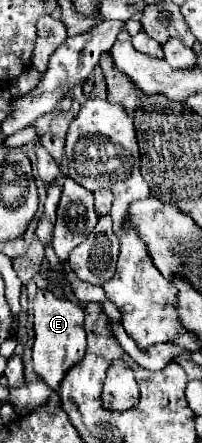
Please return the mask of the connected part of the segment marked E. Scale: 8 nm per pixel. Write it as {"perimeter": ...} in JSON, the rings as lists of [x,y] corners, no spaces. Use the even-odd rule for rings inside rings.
{"perimeter":[[[38,289],[34,297],[34,371],[56,391],[64,371],[76,365],[84,357],[86,333],[84,333],[82,309],[66,297],[56,297],[50,289]]]}

